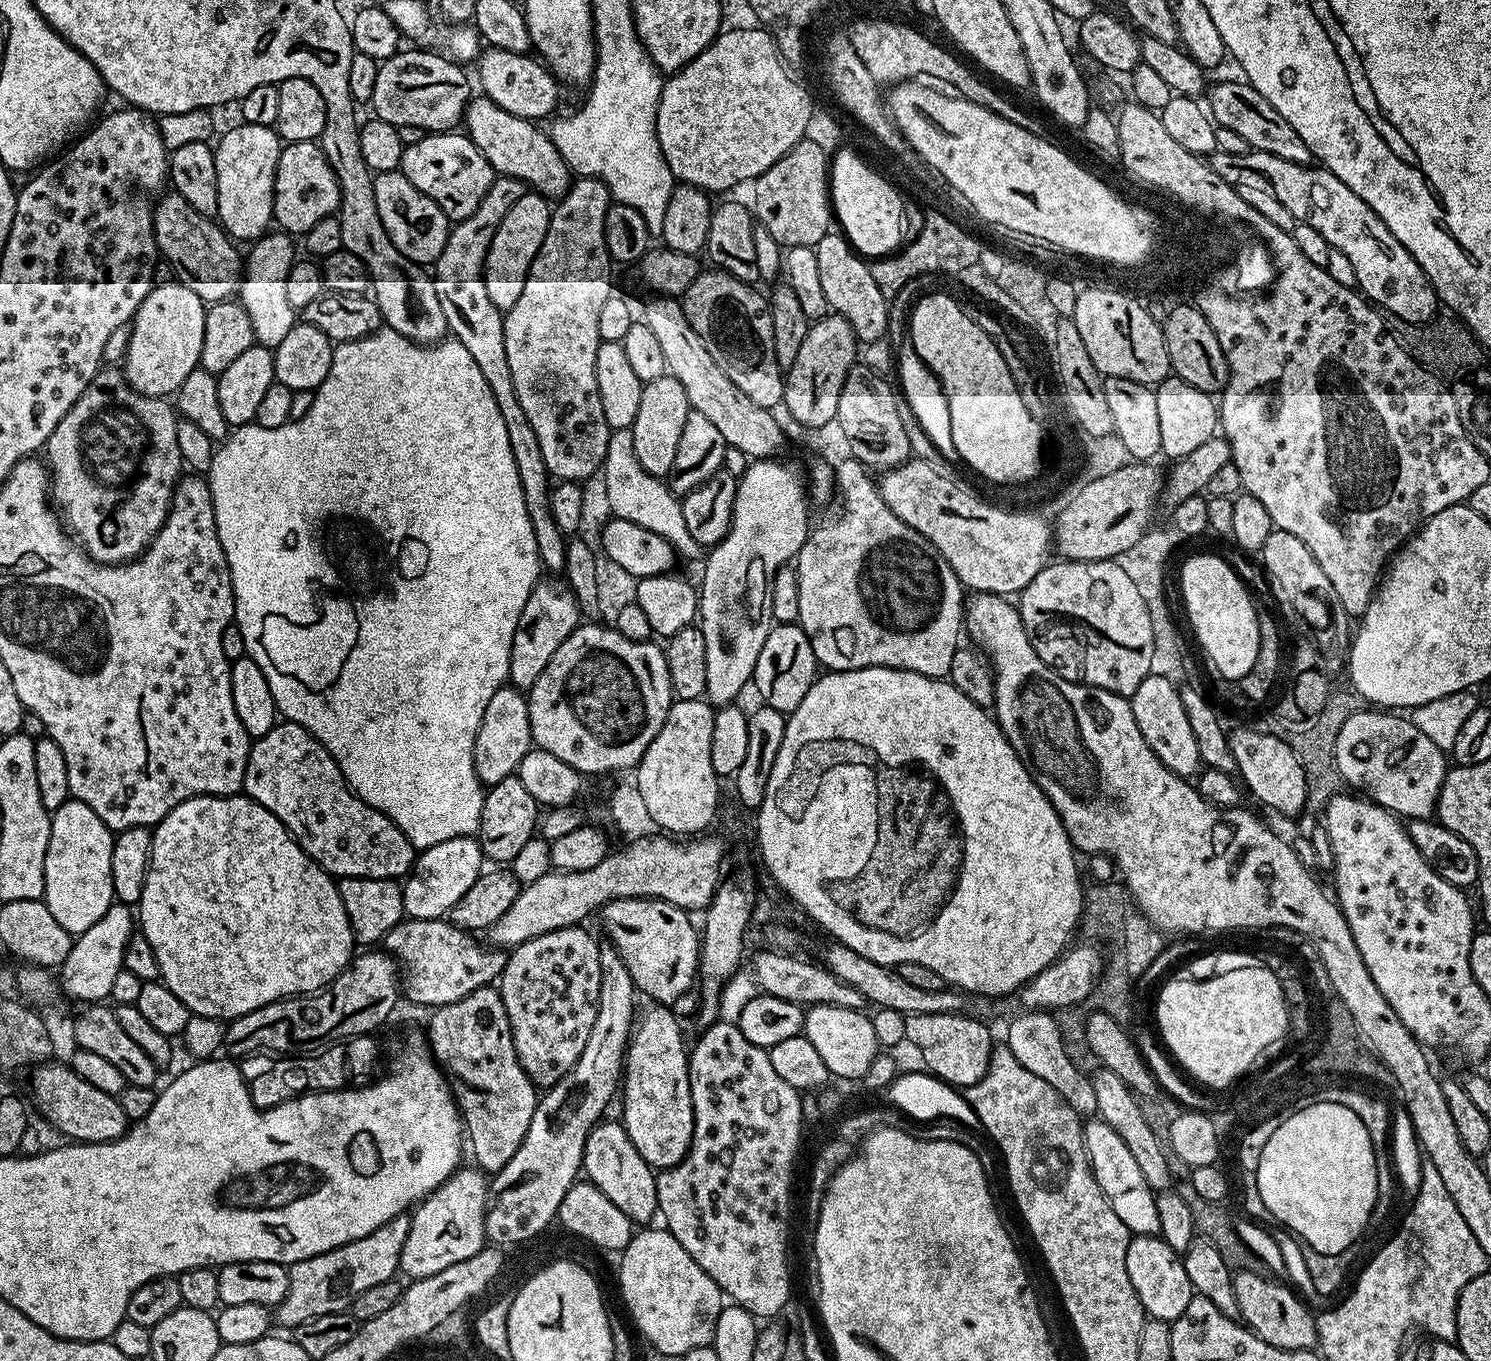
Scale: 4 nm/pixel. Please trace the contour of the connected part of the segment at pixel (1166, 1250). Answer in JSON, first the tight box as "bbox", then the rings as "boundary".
{"bbox":[1126,1235,1194,1321],"boundary":[[[1133,1235],[1126,1250],[1126,1274],[1130,1274],[1134,1294],[1138,1294],[1138,1302],[1142,1302],[1145,1313],[1151,1319],[1174,1321],[1186,1310],[1186,1306],[1190,1306],[1194,1291],[1181,1253],[1174,1251],[1159,1235]]]}

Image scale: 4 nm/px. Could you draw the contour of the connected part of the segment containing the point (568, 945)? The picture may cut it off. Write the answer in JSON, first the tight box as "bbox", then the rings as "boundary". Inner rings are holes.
{"bbox":[498,926,600,1090],"boundary":[[[584,926],[559,928],[511,949],[498,991],[510,1018],[514,1050],[532,1083],[547,1090],[578,1062],[598,1014],[600,944]]]}

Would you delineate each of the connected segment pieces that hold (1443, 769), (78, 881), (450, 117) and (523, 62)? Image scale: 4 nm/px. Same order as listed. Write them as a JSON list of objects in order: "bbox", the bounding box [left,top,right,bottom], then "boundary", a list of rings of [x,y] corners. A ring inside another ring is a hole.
[{"bbox":[1335,710,1450,821],"boundary":[[[1365,710],[1348,717],[1338,730],[1335,756],[1343,783],[1348,788],[1352,787],[1349,789],[1363,794],[1381,808],[1387,808],[1397,817],[1408,816],[1409,821],[1427,820],[1435,813],[1442,782],[1450,767],[1443,750],[1434,746],[1434,742],[1430,742],[1430,738],[1426,738],[1426,734],[1418,730],[1418,726],[1388,710]]]},{"bbox":[44,798,114,934],"boundary":[[[69,798],[52,813],[50,842],[46,846],[46,886],[44,905],[68,932],[79,934],[90,930],[114,902],[110,858],[114,833],[86,806],[86,802]]]},{"bbox":[370,50,470,134],"boundary":[[[401,50],[380,64],[370,108],[381,120],[397,126],[422,126],[428,134],[455,129],[465,119],[470,99],[467,82],[460,80],[463,67],[436,50],[411,51]]]},{"bbox":[478,47,561,122],"boundary":[[[485,47],[478,57],[480,88],[502,110],[523,120],[540,122],[543,116],[551,117],[560,100],[561,85],[555,76],[535,55],[511,53],[510,50]]]}]

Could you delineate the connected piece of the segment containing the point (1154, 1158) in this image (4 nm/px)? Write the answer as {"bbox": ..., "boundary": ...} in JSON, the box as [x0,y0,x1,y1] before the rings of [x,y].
{"bbox":[1090,1067,1174,1193],"boundary":[[[1097,1067],[1090,1077],[1097,1102],[1095,1115],[1104,1120],[1105,1124],[1126,1142],[1127,1149],[1139,1165],[1139,1172],[1146,1178],[1146,1185],[1152,1188],[1154,1193],[1169,1191],[1174,1184],[1174,1172],[1168,1167],[1166,1157],[1162,1154],[1161,1138],[1149,1129],[1145,1121],[1141,1101],[1128,1089],[1126,1082],[1122,1082],[1122,1078],[1114,1074],[1114,1070]]]}

